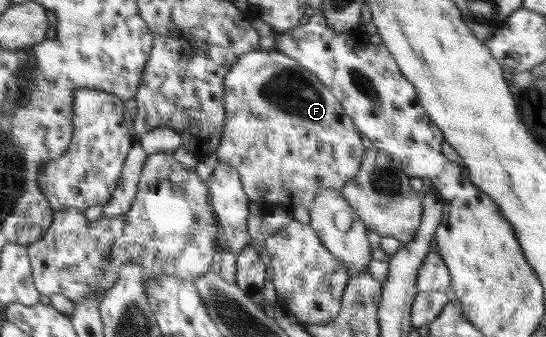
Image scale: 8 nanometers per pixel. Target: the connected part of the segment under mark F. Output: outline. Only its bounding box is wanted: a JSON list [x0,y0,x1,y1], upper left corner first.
[216,50,366,208]

